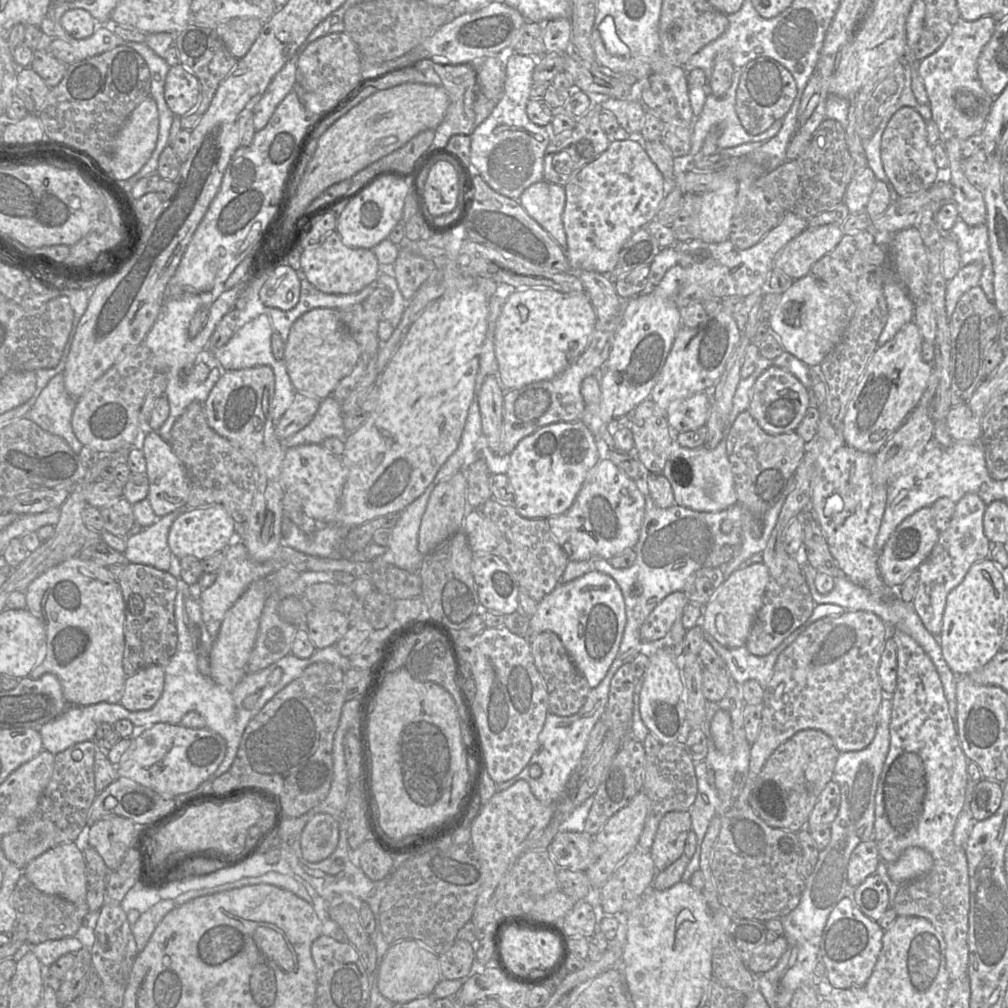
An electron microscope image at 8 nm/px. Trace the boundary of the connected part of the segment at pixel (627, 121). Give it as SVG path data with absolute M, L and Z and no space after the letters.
M604 98L600 102L602 110L613 113L622 127L629 134L639 134L643 124L644 106L638 99Z

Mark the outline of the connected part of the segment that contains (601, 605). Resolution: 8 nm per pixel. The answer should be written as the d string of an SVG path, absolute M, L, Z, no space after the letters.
M595 569L570 582L559 583L538 602L536 612L530 617L531 632L550 631L560 638L563 646L578 670L587 680L590 688L596 687L605 677L618 653L625 626L625 603L619 586L613 578Z

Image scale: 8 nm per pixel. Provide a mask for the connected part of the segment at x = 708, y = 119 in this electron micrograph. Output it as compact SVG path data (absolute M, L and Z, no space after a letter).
M742 68L738 69L734 73L731 86L723 96L716 97L712 94L706 96L705 104L701 113L698 117L694 118L694 124L692 125L691 147L688 154L693 156L701 155L701 147L705 137L713 126L718 126L720 129L720 136L717 141L718 150L733 148L747 143L766 142L779 132L782 126L782 120L775 121L766 131L758 135L750 135L743 128L735 110L736 90L738 87L741 72Z

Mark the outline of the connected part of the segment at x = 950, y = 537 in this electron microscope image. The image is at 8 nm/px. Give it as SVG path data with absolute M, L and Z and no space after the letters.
M973 493L964 495L956 502L949 526L939 532L938 540L931 553L917 569L920 579L912 606L925 628L937 638L942 631L942 619L948 594L963 581L973 564L987 559L990 555L990 541L985 536L983 528L986 506Z

